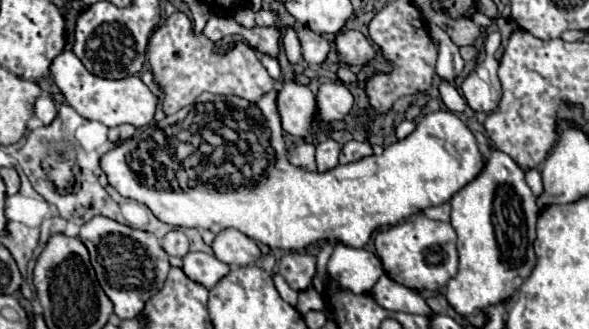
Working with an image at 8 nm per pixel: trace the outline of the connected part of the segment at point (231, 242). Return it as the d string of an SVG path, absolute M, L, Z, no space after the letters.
M235 228L221 230L215 236L211 248L213 248L215 258L225 262L231 268L253 264L261 256L261 250L257 248L257 244Z

